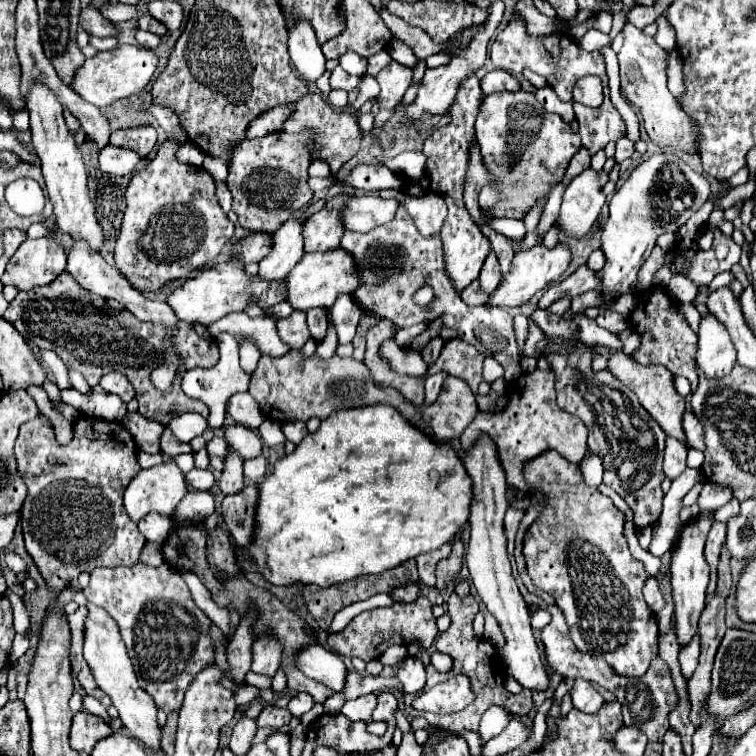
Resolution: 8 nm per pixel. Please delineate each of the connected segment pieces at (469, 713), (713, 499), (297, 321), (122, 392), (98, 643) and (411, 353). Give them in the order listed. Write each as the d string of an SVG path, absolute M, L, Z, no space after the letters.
M479 696L479 702L475 700L471 708L465 708L457 714L451 716L437 716L437 714L423 714L419 712L419 716L425 716L427 722L431 724L431 728L435 730L451 730L451 732L463 732L463 730L479 730L479 720L481 714L489 708L487 700L483 696Z
M707 480L703 485L697 504L701 512L716 511L723 504L727 504L731 498L733 498L733 492L727 486L721 486L721 484Z
M295 310L291 316L281 318L277 322L277 332L279 332L279 338L289 348L295 348L295 350L299 350L311 338L307 330L307 322L305 322L305 312L301 310Z
M111 372L111 374L103 376L99 386L109 394L117 394L123 402L129 402L135 396L135 390L131 388L131 382L127 380L127 376L123 376L119 372Z
M89 604L89 616L87 616L87 632L85 632L85 648L83 656L87 664L91 666L91 672L99 684L99 688L111 698L113 706L119 710L119 718L123 720L125 728L143 742L143 746L155 754L163 754L161 750L161 730L157 724L157 706L151 700L151 696L139 686L133 662L127 654L127 648L121 640L119 626L115 620L99 606Z
M391 340L391 344L383 346L383 356L387 356L391 360L391 364L395 364L395 368L399 368L399 372L407 372L411 376L421 376L427 370L427 364L423 362L419 350L401 348L395 344L395 340Z

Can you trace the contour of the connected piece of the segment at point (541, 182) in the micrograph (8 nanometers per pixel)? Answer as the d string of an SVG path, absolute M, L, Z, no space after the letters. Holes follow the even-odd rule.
M505 90L485 96L477 114L475 130L483 160L497 180L497 188L481 188L479 204L485 210L491 210L495 218L523 218L545 194L547 184L561 180L571 156L581 146L579 136L573 134L559 116L547 112L537 102L535 94L525 90ZM517 180L521 180L521 184L513 186Z

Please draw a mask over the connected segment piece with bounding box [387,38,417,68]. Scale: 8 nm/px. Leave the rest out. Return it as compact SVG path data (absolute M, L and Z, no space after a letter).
M391 38L391 44L387 46L387 50L389 50L389 54L393 56L393 60L397 60L397 62L401 62L401 64L407 64L407 66L415 66L415 62L417 62L417 58L413 56L413 52L411 52L411 48L409 46L405 46L405 44L401 44L401 42L397 42L395 38Z

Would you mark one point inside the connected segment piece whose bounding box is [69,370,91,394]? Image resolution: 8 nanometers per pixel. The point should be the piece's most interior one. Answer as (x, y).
(75, 378)

